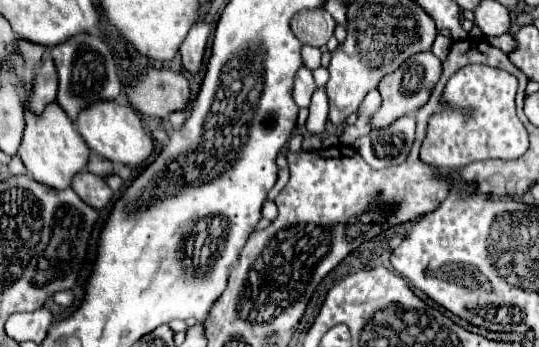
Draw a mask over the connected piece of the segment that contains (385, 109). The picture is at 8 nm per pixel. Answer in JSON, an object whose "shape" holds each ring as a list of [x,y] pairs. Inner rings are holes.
{"shape":[[[422,52],[422,54],[414,54],[414,58],[406,60],[396,72],[384,76],[378,84],[378,90],[382,94],[382,106],[370,116],[370,126],[372,128],[386,128],[394,120],[422,108],[426,104],[432,88],[440,80],[440,74],[442,74],[442,62],[432,52]]]}

